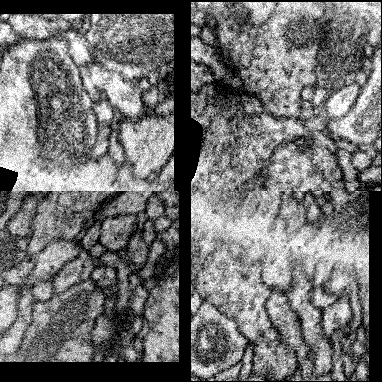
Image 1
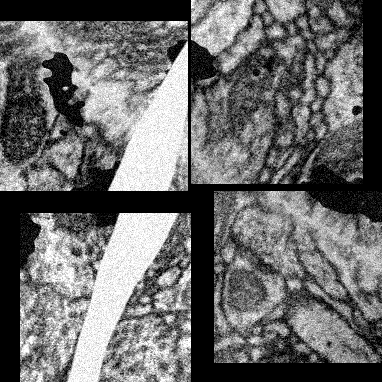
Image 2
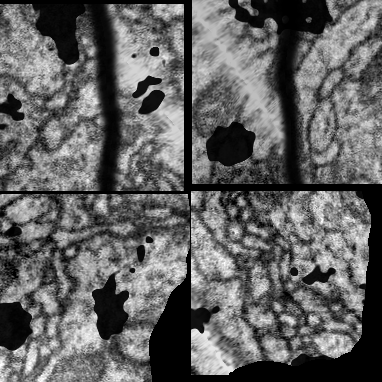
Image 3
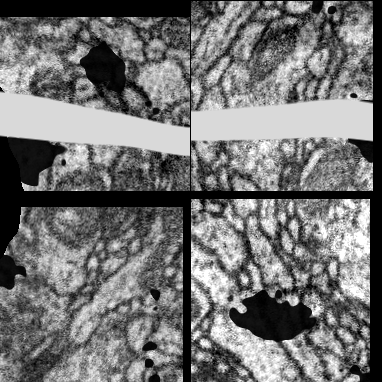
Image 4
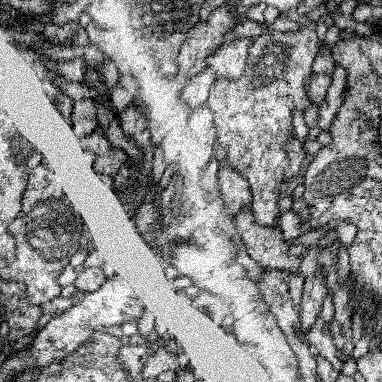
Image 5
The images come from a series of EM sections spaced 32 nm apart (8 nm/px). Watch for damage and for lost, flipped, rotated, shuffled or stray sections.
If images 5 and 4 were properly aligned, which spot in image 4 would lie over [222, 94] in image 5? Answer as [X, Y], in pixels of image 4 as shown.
[234, 79]

